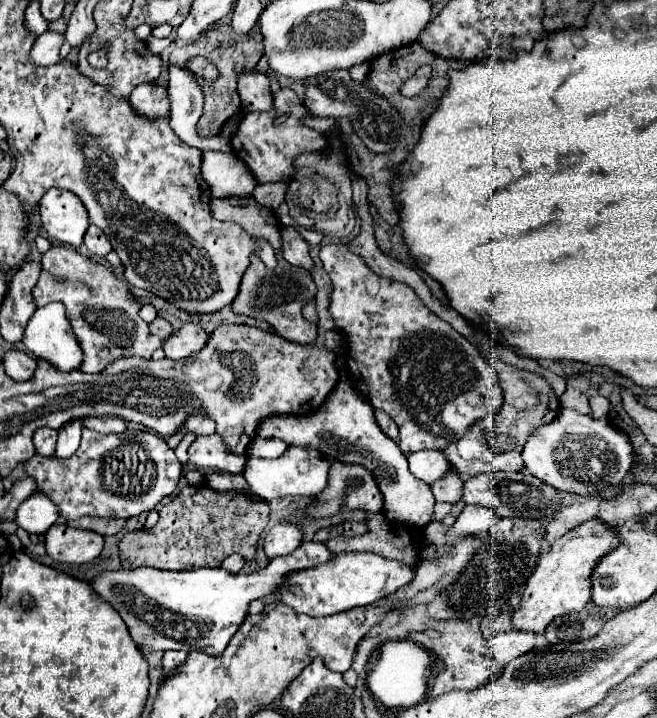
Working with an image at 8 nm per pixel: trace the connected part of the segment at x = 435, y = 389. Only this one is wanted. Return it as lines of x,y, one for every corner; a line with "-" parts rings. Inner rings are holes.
346,243
324,245
320,249
320,259
334,287
330,313
334,317
334,323
344,331
344,337
350,345
348,367
354,387
362,395
372,397
370,403
374,403
374,409
386,411
394,421
400,421
400,435
396,443
404,455
420,449
442,451
444,447
452,445
452,441
458,441
474,421
488,417
500,409
502,387
494,367
480,355
478,347
456,333
438,315
434,315
408,285
376,275
366,265
364,257
350,251
-
406,405
414,405
414,417
408,413

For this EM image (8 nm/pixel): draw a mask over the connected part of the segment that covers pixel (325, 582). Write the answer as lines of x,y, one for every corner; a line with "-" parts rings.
364,551
364,553
336,553
326,563
312,569
292,571
284,577
278,589
282,603
292,607
296,613
306,613
310,617
328,617
342,613
354,607
376,603
408,585
414,579
414,571
402,561
386,559
382,555

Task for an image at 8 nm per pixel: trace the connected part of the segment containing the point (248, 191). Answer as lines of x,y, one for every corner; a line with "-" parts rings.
202,151
202,179
214,197
252,195
258,185
250,169
234,151

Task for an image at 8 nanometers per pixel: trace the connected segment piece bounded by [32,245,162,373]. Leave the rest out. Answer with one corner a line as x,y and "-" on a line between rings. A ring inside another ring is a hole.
50,247
44,255
42,255
42,275
36,283
36,287
32,289
32,297
34,298
37,307
41,307
50,303
50,301
62,301
66,305
66,317
76,333
76,339
78,339
78,345
84,353
84,359
80,363
80,371
84,373
100,373
108,363
112,363
114,359
118,357
142,357
142,359
148,359
152,355
154,349
158,349
162,345
162,341
158,337
154,337
152,333
148,333
148,323
140,319
138,315
138,309
140,309
140,303
134,303
130,299
130,291
128,287
116,279
116,275
106,269
104,265
80,255
78,251
74,249
68,249
68,247

